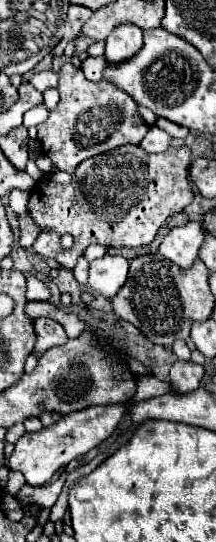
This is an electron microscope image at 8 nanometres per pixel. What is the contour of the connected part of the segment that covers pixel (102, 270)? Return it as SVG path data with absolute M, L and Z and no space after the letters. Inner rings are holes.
M105 254L103 258L97 258L89 266L89 286L111 300L119 288L125 284L129 272L129 260L123 256L111 256Z

